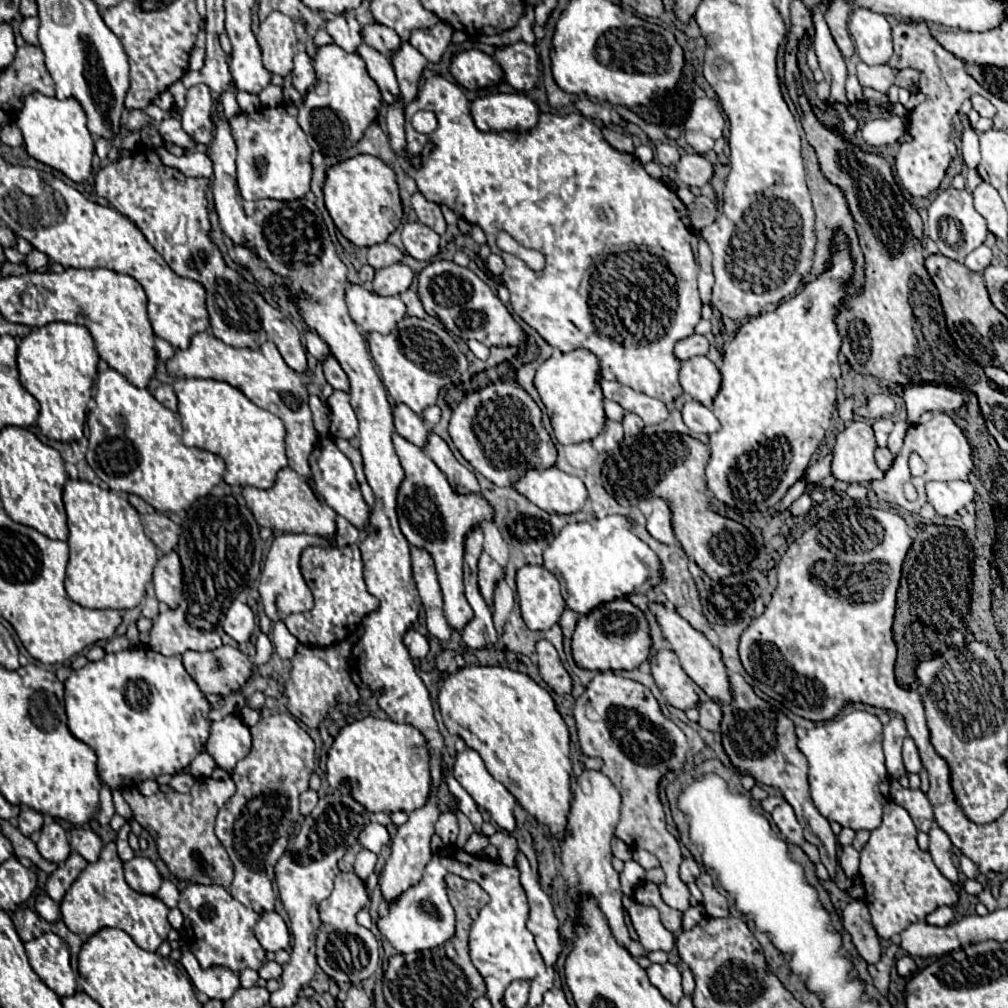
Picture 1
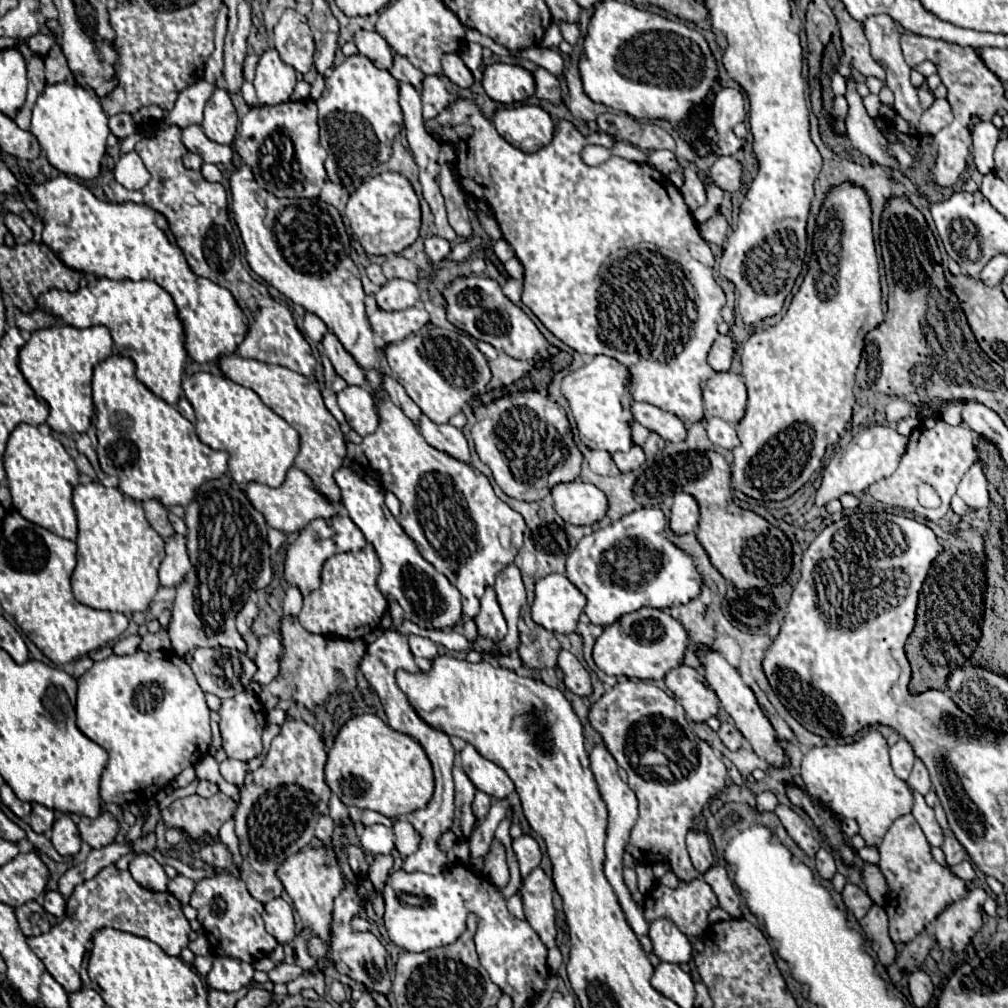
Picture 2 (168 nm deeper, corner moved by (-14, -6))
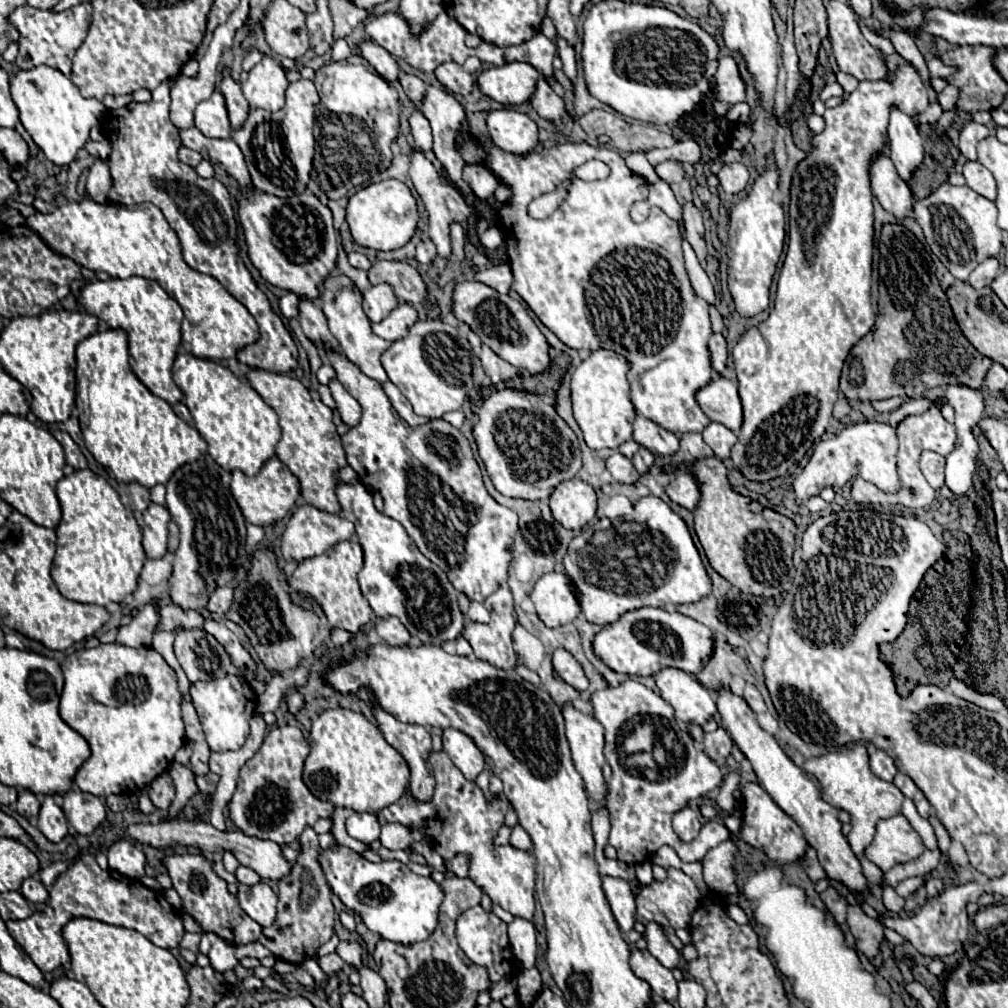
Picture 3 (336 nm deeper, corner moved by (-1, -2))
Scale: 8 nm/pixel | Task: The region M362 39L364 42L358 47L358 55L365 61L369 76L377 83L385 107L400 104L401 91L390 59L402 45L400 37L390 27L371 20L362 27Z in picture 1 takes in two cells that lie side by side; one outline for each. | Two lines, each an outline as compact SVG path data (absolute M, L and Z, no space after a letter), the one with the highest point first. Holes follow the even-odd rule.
M371 22L362 27L362 39L375 51L382 55L389 56L394 55L399 46L402 45L400 37L390 27L385 25L379 25L378 23Z
M365 42L358 47L358 55L365 61L369 76L377 83L385 107L400 104L402 102L401 91L389 56L378 53Z

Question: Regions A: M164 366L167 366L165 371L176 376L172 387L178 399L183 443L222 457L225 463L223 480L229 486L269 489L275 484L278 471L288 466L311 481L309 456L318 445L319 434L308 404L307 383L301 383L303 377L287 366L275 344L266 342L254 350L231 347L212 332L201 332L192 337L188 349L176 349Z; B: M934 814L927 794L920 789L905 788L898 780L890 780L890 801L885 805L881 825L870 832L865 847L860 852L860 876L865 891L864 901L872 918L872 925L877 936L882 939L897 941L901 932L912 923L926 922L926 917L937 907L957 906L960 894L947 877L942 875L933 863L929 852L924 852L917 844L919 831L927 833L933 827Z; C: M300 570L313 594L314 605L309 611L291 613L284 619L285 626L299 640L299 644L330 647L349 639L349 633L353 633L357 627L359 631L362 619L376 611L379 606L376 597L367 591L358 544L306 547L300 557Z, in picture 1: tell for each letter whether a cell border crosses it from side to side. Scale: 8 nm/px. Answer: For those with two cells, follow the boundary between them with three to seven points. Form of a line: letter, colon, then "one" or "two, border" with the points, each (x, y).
A: two, border (176, 378), (224, 380), (258, 406), (272, 412), (285, 429), (288, 465)
B: two, border (890, 800), (899, 804), (906, 811), (918, 831)
C: one

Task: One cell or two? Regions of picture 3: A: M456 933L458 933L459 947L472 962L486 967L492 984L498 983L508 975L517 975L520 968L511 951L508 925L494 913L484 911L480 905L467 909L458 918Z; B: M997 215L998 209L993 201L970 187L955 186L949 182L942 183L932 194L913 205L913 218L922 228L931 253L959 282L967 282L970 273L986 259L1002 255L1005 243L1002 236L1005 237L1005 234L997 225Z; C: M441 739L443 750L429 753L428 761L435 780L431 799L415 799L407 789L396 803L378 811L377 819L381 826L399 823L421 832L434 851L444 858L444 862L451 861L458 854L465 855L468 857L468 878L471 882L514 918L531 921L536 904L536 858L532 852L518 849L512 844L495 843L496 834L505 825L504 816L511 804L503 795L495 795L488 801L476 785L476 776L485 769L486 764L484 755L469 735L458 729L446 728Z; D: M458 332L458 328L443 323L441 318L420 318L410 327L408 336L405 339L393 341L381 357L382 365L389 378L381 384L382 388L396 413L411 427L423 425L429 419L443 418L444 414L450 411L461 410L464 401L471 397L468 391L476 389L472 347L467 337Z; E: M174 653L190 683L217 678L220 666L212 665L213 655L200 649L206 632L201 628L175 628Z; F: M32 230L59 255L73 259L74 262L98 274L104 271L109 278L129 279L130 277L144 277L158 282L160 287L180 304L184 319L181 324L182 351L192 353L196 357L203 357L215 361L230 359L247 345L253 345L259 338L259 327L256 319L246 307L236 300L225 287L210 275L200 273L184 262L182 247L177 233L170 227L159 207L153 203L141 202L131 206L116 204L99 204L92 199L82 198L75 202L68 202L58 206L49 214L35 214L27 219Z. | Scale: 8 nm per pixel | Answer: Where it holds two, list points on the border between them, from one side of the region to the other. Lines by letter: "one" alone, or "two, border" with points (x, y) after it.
A: one
B: one
C: two, border (443, 749), (451, 762), (469, 780), (474, 781)
D: two, border (389, 379), (411, 404), (412, 409), (427, 419)
E: one
F: one

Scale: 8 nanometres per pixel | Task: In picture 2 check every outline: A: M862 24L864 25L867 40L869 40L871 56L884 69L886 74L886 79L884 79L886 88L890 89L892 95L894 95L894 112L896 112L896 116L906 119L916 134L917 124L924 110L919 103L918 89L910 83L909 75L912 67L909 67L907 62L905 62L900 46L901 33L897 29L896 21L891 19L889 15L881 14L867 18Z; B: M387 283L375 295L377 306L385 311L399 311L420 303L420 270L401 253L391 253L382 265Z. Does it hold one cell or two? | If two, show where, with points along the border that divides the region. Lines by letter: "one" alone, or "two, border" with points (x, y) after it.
A: one
B: two, border (388, 280), (397, 277), (405, 278), (417, 284)

